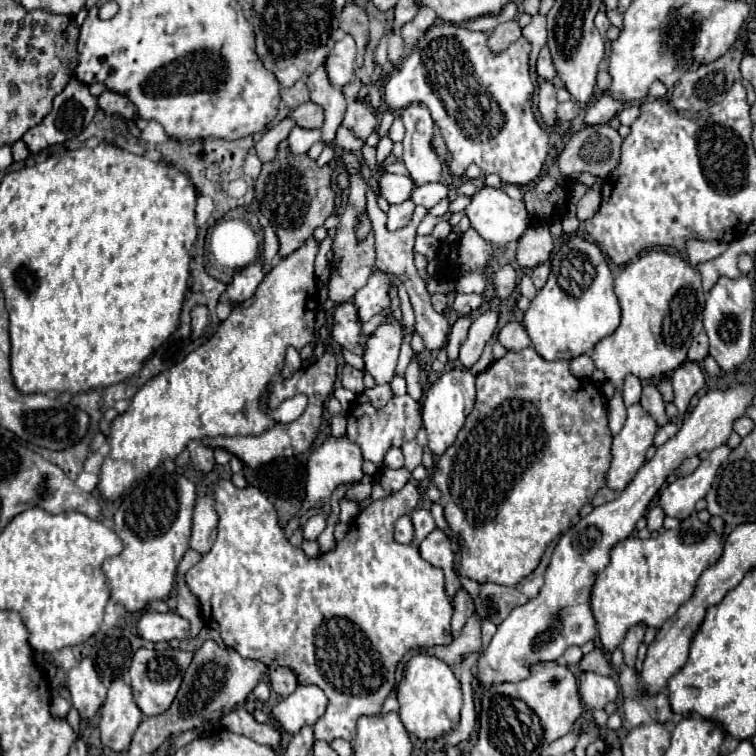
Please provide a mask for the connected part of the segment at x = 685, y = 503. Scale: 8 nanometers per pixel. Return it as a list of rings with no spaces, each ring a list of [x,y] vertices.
[[[726,445],[716,447],[714,451],[710,451],[710,455],[700,463],[700,467],[694,473],[662,487],[658,505],[662,507],[664,515],[676,517],[676,519],[690,517],[694,511],[694,505],[712,487],[716,469],[722,465],[722,461],[728,457],[728,453],[730,453],[730,447],[726,447]]]

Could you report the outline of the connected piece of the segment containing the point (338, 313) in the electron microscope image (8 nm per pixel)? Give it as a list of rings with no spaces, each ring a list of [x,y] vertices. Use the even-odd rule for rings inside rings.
[[[352,301],[334,307],[332,313],[332,337],[338,345],[362,355],[364,343],[360,343],[362,325],[356,321],[356,307]]]

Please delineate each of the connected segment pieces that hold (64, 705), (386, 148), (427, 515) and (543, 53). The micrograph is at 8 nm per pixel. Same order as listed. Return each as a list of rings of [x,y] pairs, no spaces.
[[[56,697],[56,699],[52,699],[50,703],[50,712],[54,717],[60,717],[60,719],[66,719],[66,713],[68,713],[68,709],[70,709],[70,703],[66,699],[60,699],[60,697]]]
[[[386,133],[386,135],[380,139],[380,143],[378,143],[378,147],[376,147],[376,149],[378,149],[376,163],[380,165],[380,163],[384,161],[384,157],[386,157],[386,155],[390,155],[390,149],[392,149],[392,139],[388,137],[388,133]]]
[[[416,509],[410,517],[412,517],[412,523],[414,523],[414,541],[416,543],[424,541],[424,537],[436,529],[434,517],[428,509]]]
[[[542,47],[542,49],[540,49],[538,61],[536,61],[536,71],[538,71],[538,75],[544,77],[544,79],[552,79],[552,77],[556,75],[554,65],[552,65],[552,59],[550,59],[548,47]]]

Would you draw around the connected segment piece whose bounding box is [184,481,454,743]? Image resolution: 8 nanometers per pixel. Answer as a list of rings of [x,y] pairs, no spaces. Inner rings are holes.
[[[220,481],[216,487],[214,487],[214,499],[216,499],[216,511],[218,511],[218,537],[216,537],[216,543],[214,547],[202,555],[202,559],[190,567],[184,575],[184,581],[186,585],[190,587],[190,591],[198,597],[200,601],[200,609],[204,613],[204,619],[206,619],[206,625],[212,623],[212,629],[216,629],[220,633],[220,637],[224,639],[226,647],[232,647],[236,649],[242,657],[248,657],[248,659],[256,659],[256,661],[262,661],[264,665],[268,667],[276,667],[277,665],[285,666],[294,671],[296,679],[300,685],[316,685],[320,687],[326,697],[328,697],[328,707],[326,707],[326,713],[324,717],[314,725],[314,739],[316,741],[332,741],[336,737],[340,739],[354,739],[356,735],[356,721],[362,717],[362,715],[378,715],[380,713],[380,707],[386,699],[386,695],[392,691],[394,687],[394,671],[400,663],[400,659],[404,657],[404,653],[412,647],[418,647],[418,645],[446,645],[452,641],[450,637],[450,617],[452,617],[452,601],[446,597],[444,593],[444,573],[442,569],[436,569],[432,565],[428,565],[428,561],[424,561],[418,553],[418,547],[416,545],[400,545],[394,541],[394,523],[402,517],[402,515],[408,515],[416,509],[418,505],[418,499],[420,499],[420,493],[418,489],[412,485],[412,483],[406,483],[400,491],[384,497],[384,499],[378,499],[374,501],[370,507],[366,507],[362,513],[358,513],[354,517],[354,521],[350,523],[350,531],[348,535],[336,543],[336,547],[320,557],[314,557],[314,559],[308,559],[302,549],[296,549],[288,543],[288,539],[284,539],[284,531],[280,529],[278,525],[278,519],[276,519],[276,509],[274,505],[256,489],[256,487],[244,487],[244,489],[238,489],[234,487],[230,481]]]

